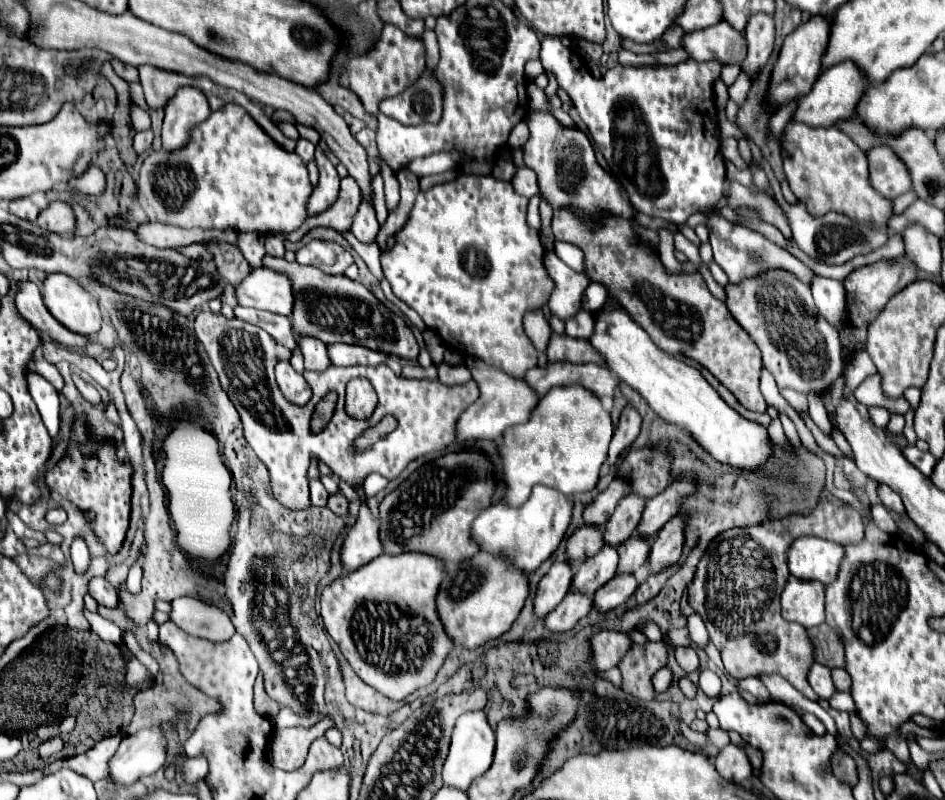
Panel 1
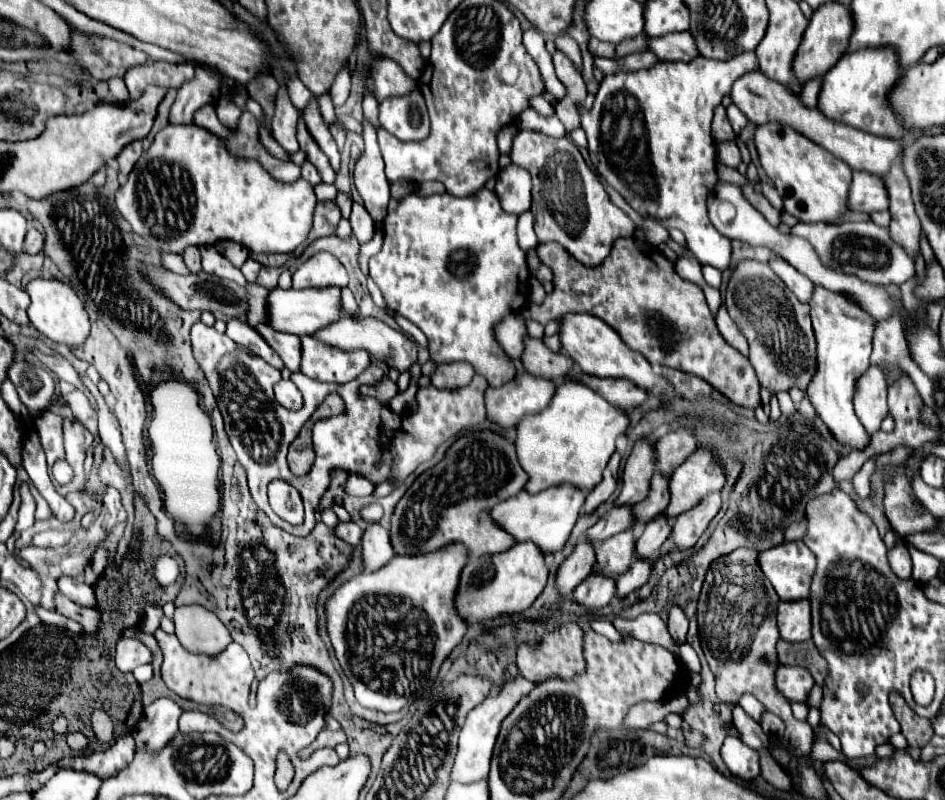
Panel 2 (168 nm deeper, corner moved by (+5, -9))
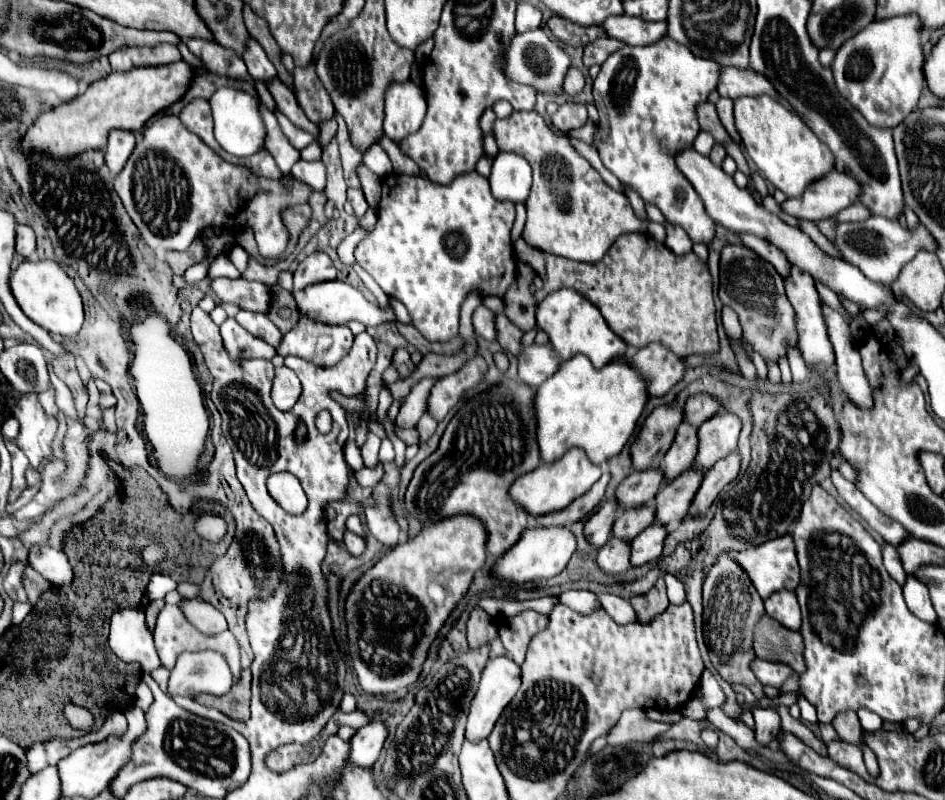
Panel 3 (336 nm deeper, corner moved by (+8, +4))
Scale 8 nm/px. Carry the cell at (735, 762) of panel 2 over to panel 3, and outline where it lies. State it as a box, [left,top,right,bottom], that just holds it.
[755,710,781,746]

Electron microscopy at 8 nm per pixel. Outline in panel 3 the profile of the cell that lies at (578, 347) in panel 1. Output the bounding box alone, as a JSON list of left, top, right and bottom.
[495,314,523,356]

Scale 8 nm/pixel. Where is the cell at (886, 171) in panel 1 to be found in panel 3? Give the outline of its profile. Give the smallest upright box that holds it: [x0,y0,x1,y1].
[781,172,859,220]

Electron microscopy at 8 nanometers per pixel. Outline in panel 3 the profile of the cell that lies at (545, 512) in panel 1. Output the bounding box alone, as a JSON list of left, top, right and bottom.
[509,448,603,516]

